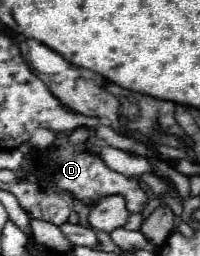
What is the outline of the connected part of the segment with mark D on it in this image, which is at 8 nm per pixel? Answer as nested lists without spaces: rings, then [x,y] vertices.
[[[78,127],[78,129],[74,129],[66,135],[66,145],[52,143],[50,147],[40,149],[34,157],[30,155],[28,149],[24,149],[26,169],[24,169],[22,177],[28,177],[28,181],[34,181],[42,191],[70,193],[72,197],[76,197],[84,205],[92,205],[92,203],[96,203],[96,201],[100,201],[102,197],[108,197],[108,195],[122,195],[124,201],[126,201],[128,213],[142,213],[142,209],[148,201],[144,189],[140,187],[140,183],[136,179],[108,169],[100,155],[88,151],[86,145],[88,145],[90,135],[92,135],[92,129]]]

